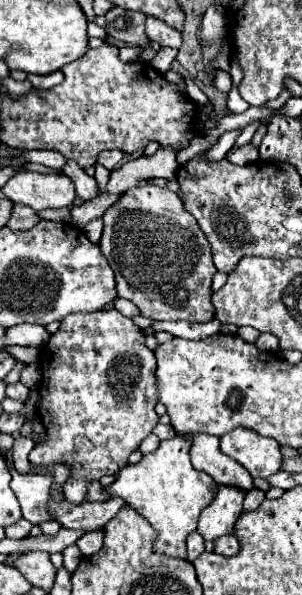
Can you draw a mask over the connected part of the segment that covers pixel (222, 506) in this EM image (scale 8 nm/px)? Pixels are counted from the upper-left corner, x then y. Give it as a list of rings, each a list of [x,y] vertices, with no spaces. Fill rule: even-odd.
[[[220,485],[214,501],[200,515],[198,533],[208,541],[214,541],[222,535],[230,535],[242,511],[244,497],[246,491],[240,491],[234,485]]]

